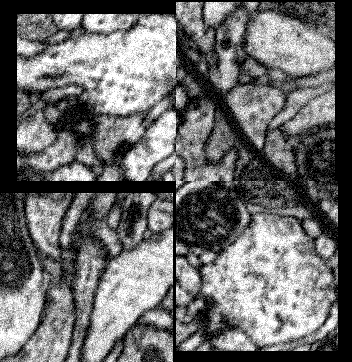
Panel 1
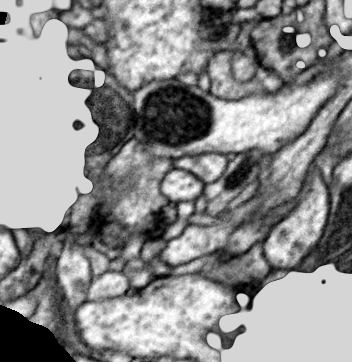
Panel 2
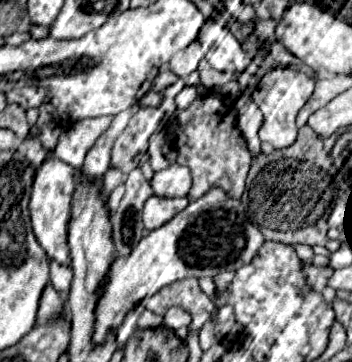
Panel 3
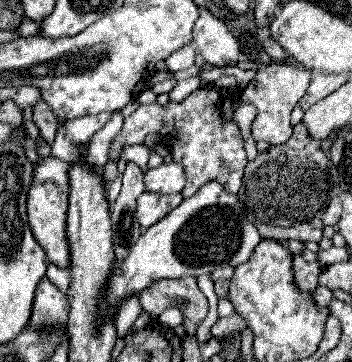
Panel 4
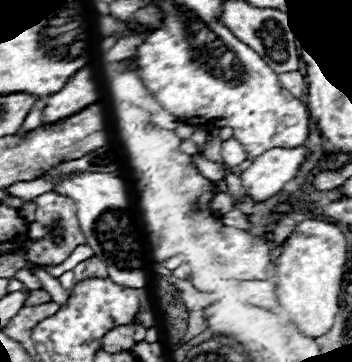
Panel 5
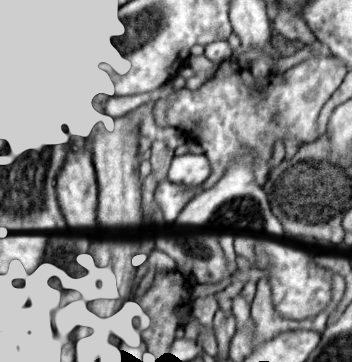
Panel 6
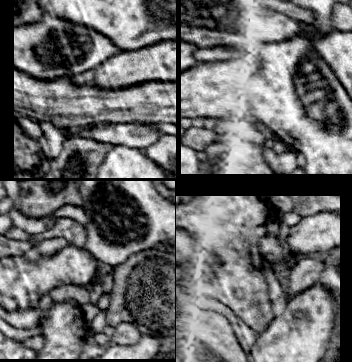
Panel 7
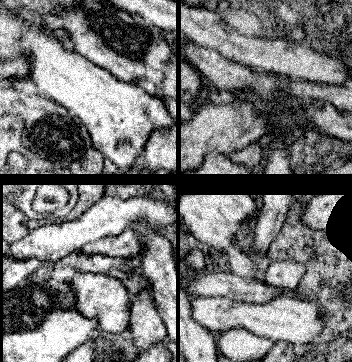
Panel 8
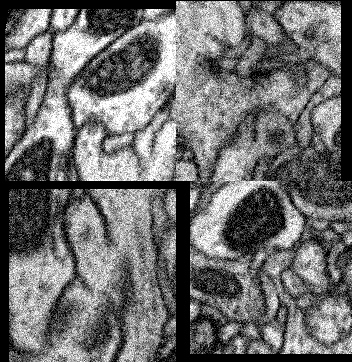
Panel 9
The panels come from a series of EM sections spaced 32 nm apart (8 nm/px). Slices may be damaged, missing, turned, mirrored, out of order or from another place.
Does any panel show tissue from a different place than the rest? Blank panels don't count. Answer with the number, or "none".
8

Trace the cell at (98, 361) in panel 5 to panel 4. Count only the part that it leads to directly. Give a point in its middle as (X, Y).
(322, 296)

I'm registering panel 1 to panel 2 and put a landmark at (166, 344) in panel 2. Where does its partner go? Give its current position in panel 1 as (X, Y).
(133, 37)

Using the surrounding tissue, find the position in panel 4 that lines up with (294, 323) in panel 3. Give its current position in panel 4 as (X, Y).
(291, 320)

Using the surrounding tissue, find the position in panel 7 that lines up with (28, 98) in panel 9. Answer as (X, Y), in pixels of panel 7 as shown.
(296, 2)

